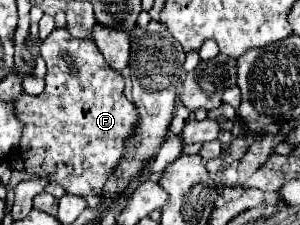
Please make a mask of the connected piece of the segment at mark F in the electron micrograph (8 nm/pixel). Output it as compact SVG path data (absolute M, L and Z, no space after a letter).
M56 28L40 48L46 62L46 88L36 98L16 98L16 116L24 124L20 156L24 170L36 176L50 176L70 194L86 198L88 206L98 204L98 192L106 176L122 156L122 144L134 128L138 112L124 96L120 72L110 68L92 38L74 38L66 28Z

